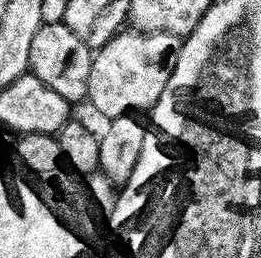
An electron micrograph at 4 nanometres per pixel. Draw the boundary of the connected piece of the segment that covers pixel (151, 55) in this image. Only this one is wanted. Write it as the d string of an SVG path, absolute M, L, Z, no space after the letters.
M122 30L107 43L93 52L91 62L91 78L87 78L87 104L90 104L106 121L117 116L141 114L141 111L152 109L153 103L163 94L163 86L167 86L167 78L175 70L175 62L179 58L179 50L183 43L182 37L170 32L138 32Z

